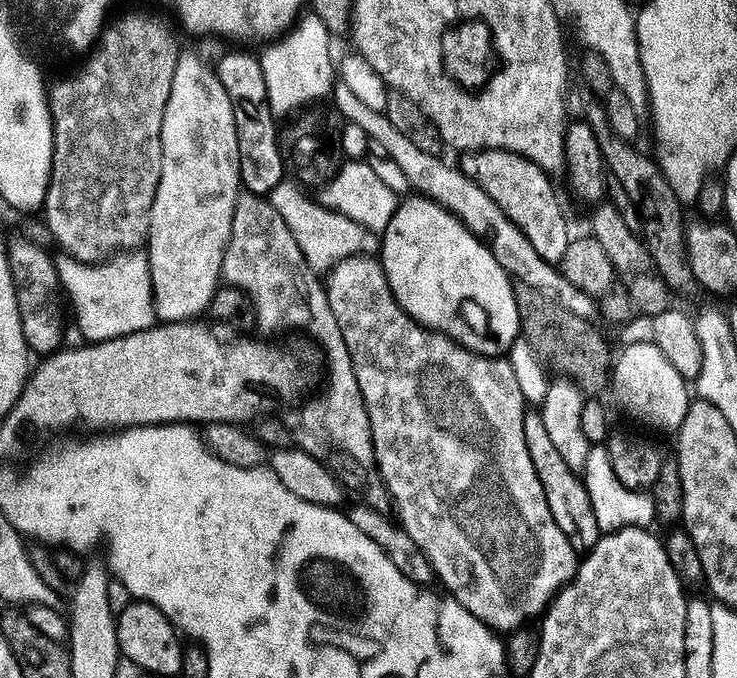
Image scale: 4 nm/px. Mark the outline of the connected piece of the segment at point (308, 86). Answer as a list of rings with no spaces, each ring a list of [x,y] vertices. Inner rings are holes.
[[[311,14],[304,15],[301,15],[287,32],[271,41],[265,47],[268,48],[265,52],[259,53],[262,78],[266,78],[268,105],[272,108],[272,115],[277,118],[290,115],[295,108],[300,110],[305,106],[312,106],[323,101],[320,99],[323,96],[325,99],[334,87],[334,56],[332,60],[332,44],[328,41],[331,40],[330,33],[326,30],[326,26],[322,26],[322,18]]]

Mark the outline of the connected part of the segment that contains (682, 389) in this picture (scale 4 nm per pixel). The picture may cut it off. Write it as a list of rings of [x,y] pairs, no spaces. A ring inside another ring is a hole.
[[[625,343],[623,347],[615,357],[610,373],[610,388],[616,391],[621,410],[652,428],[675,433],[682,426],[682,418],[686,418],[690,403],[689,381],[684,380],[674,366],[670,366],[670,358],[666,358],[658,346]]]

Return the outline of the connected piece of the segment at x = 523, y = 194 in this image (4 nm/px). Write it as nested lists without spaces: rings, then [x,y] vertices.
[[[482,148],[479,152],[465,152],[459,157],[458,167],[467,174],[507,216],[530,238],[530,244],[547,264],[559,265],[569,237],[564,236],[564,212],[552,189],[549,173],[544,172],[526,157],[501,148]]]

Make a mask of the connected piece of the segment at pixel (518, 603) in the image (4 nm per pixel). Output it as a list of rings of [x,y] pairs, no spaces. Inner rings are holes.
[[[361,254],[340,260],[327,273],[326,291],[330,310],[334,318],[338,318],[338,326],[344,332],[344,341],[350,350],[354,374],[358,378],[358,386],[366,402],[366,414],[370,418],[376,468],[386,486],[394,512],[396,508],[394,516],[400,527],[406,530],[406,534],[410,534],[410,538],[414,538],[414,546],[418,546],[418,550],[426,554],[430,566],[436,572],[436,580],[444,583],[443,591],[466,610],[470,610],[474,618],[483,620],[489,628],[500,634],[509,634],[534,621],[532,619],[535,616],[536,619],[543,617],[548,605],[552,603],[552,597],[575,574],[578,554],[570,546],[566,534],[558,530],[558,522],[554,522],[550,506],[546,506],[546,494],[542,490],[542,482],[538,482],[534,462],[530,462],[530,450],[526,450],[526,438],[522,434],[526,401],[522,390],[518,390],[518,378],[514,378],[510,362],[500,356],[480,356],[476,352],[470,352],[444,333],[423,327],[413,316],[407,316],[394,298],[390,282],[386,282],[384,268],[375,255]]]

